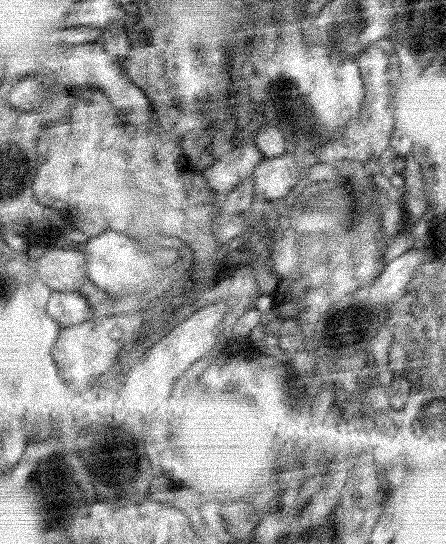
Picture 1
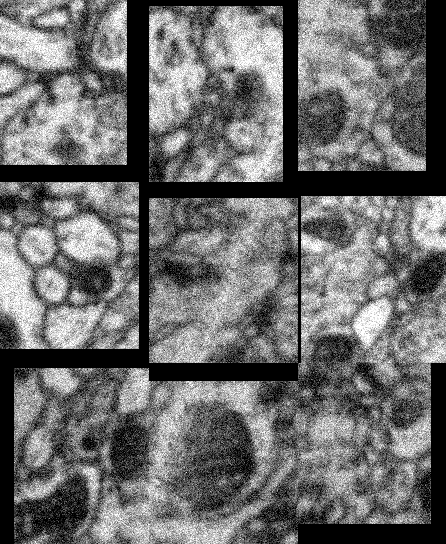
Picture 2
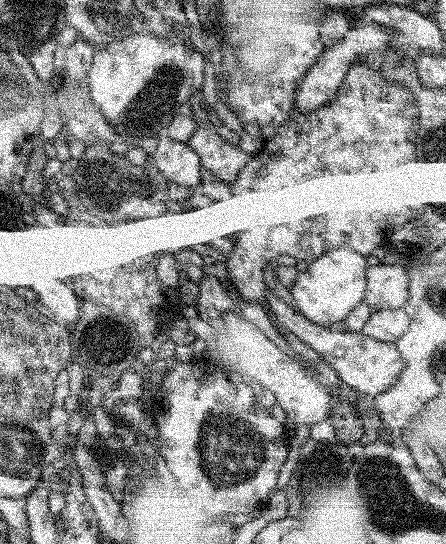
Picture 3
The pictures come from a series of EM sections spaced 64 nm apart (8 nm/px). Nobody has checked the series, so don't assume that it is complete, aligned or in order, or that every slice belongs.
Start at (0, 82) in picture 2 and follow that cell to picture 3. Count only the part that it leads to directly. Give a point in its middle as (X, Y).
(435, 71)

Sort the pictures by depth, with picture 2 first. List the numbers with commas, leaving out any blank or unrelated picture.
2, 1, 3

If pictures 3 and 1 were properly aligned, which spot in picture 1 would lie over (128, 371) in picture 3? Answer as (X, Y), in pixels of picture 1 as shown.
(328, 357)

